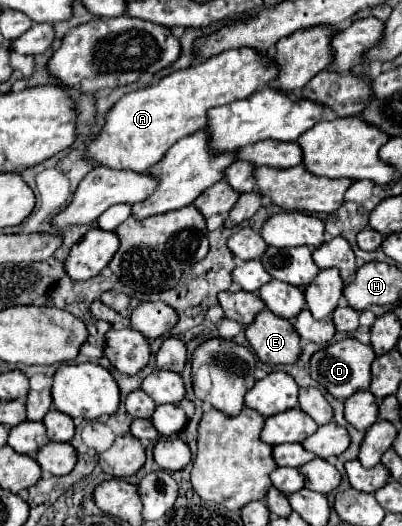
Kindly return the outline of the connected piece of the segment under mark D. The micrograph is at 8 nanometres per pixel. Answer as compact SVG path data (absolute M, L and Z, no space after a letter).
M347 337L343 341L337 341L337 343L325 347L325 349L315 351L315 355L311 355L311 361L309 361L309 373L323 391L331 393L339 401L345 401L355 391L369 389L373 359L375 359L375 353L373 353L371 345L365 345L365 343L357 341L355 337Z

